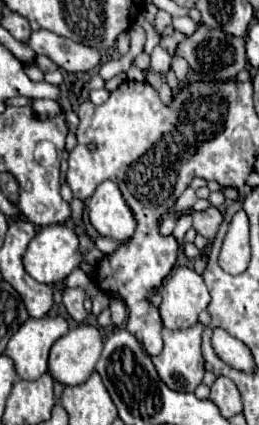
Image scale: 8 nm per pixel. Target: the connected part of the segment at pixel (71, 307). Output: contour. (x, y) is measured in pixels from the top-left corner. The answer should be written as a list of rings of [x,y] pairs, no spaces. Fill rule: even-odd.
[[[65,289],[63,291],[63,305],[67,307],[67,313],[77,323],[85,323],[89,319],[89,313],[83,307],[83,301],[87,295],[91,295],[91,289]]]

